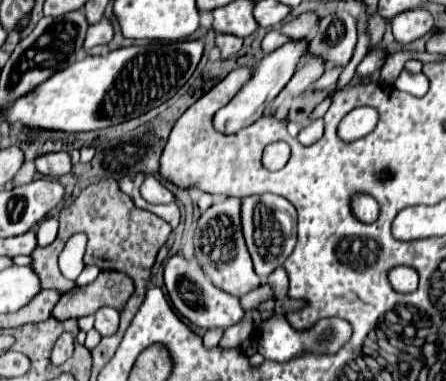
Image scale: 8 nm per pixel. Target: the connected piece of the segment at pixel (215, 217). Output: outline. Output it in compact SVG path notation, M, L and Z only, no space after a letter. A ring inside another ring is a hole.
M226 198L220 202L214 202L196 222L194 230L194 248L196 248L196 260L200 262L206 276L216 284L216 288L240 298L252 288L258 288L262 280L256 276L250 254L246 250L242 232L240 232L240 200L238 198Z

